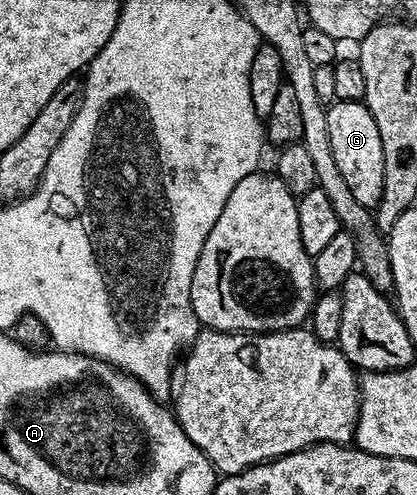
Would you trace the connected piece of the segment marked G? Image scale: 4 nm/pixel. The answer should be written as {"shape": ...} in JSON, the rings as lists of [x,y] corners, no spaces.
{"shape":[[[334,102],[327,110],[327,134],[331,136],[331,153],[335,153],[339,173],[343,173],[355,201],[364,207],[376,208],[383,197],[383,141],[379,141],[375,117],[371,117],[364,102]]]}

